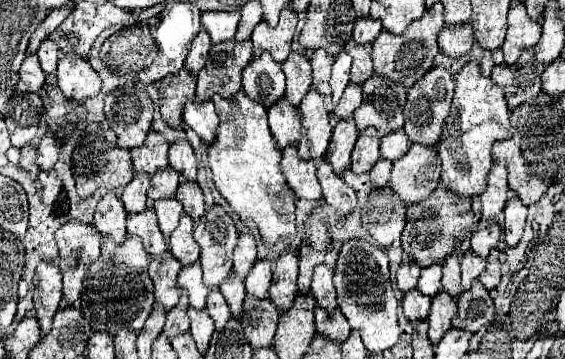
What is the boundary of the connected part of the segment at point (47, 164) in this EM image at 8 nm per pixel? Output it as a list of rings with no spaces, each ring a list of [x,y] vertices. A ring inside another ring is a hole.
[[[45,134],[41,138],[39,148],[37,148],[37,166],[39,166],[39,170],[49,172],[57,162],[57,154],[59,154],[59,146],[57,146],[55,138],[51,134]]]

